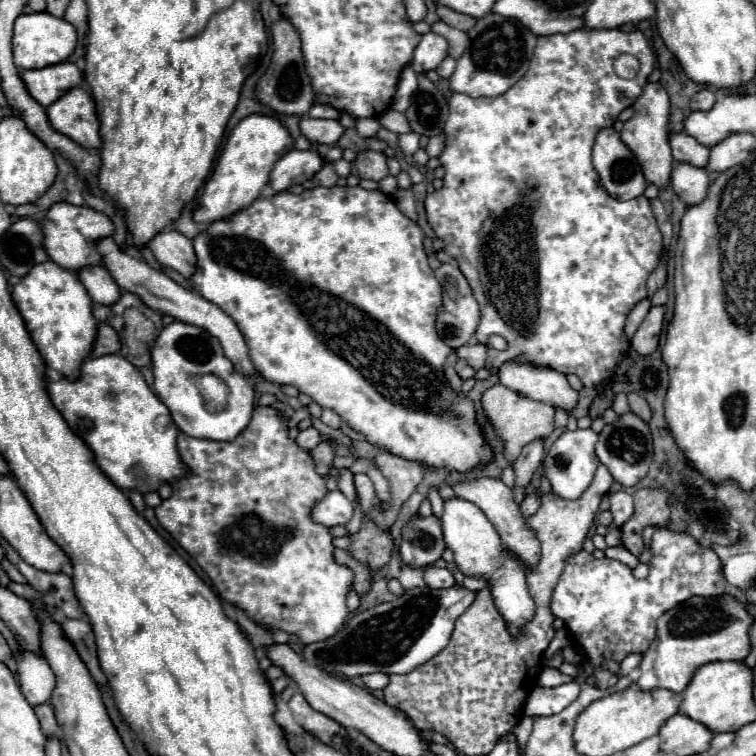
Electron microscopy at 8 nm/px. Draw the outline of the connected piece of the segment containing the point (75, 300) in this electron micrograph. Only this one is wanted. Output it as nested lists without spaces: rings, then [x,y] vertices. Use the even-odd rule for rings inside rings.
[[[52,261],[38,263],[26,277],[20,279],[18,285],[14,285],[12,299],[46,365],[66,379],[78,379],[80,367],[92,353],[92,343],[96,341],[92,299],[78,275],[58,267]]]

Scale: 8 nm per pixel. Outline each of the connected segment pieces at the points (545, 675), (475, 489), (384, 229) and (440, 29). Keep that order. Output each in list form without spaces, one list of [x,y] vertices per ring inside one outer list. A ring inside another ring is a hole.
[[[546,667],[546,669],[542,671],[542,675],[540,675],[538,683],[540,683],[542,687],[558,687],[558,685],[568,683],[568,681],[572,681],[572,677],[568,677],[568,675],[564,675],[564,673],[560,673],[558,669]]]
[[[482,477],[482,479],[466,481],[466,483],[456,483],[454,493],[456,493],[456,497],[468,499],[476,507],[480,507],[480,511],[488,517],[488,521],[500,533],[504,545],[522,561],[522,565],[526,569],[532,569],[540,561],[540,541],[536,539],[536,533],[526,525],[526,517],[522,515],[520,503],[516,503],[514,495],[512,495],[512,489],[508,489],[500,479]]]
[[[314,187],[300,195],[284,191],[266,199],[256,199],[250,207],[234,213],[232,217],[214,221],[204,231],[200,231],[192,239],[198,261],[196,273],[188,279],[188,283],[194,291],[204,295],[206,301],[218,305],[236,321],[250,347],[250,357],[266,381],[294,385],[298,391],[312,397],[312,401],[316,401],[320,407],[338,413],[348,427],[364,435],[364,439],[378,449],[392,451],[392,455],[400,455],[402,459],[424,463],[430,469],[466,473],[478,465],[482,467],[492,463],[494,451],[486,443],[482,427],[476,421],[474,401],[464,393],[454,393],[444,377],[444,361],[452,349],[444,343],[444,339],[440,339],[440,335],[436,335],[436,315],[442,303],[442,285],[428,265],[422,239],[424,233],[418,223],[408,219],[396,207],[396,203],[380,191],[366,191],[362,187]]]
[[[436,21],[432,25],[432,31],[442,35],[448,41],[448,55],[454,57],[454,59],[458,59],[464,53],[464,49],[468,47],[468,35],[460,29],[454,29],[454,27],[446,25],[444,21]]]

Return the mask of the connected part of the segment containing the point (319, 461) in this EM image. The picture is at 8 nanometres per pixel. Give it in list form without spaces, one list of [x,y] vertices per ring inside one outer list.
[[[322,441],[320,445],[316,445],[312,451],[312,461],[316,465],[316,471],[324,477],[330,477],[332,471],[332,459],[334,459],[334,443],[332,441]]]

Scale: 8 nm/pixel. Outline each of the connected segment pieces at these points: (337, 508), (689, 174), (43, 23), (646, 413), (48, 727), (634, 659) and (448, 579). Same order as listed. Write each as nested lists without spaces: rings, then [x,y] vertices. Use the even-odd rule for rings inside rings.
[[[328,491],[320,503],[316,503],[310,511],[312,521],[334,527],[334,525],[346,525],[352,519],[354,505],[340,493],[340,491]]]
[[[678,163],[672,169],[672,189],[676,191],[676,195],[688,205],[696,205],[702,203],[708,195],[708,187],[710,187],[710,177],[708,171],[692,167],[688,163]]]
[[[30,13],[30,15],[20,15],[14,23],[14,39],[12,39],[12,49],[14,49],[14,63],[18,71],[26,69],[42,69],[48,65],[56,65],[62,61],[68,61],[76,47],[76,29],[64,19],[58,19],[50,13]]]
[[[628,393],[628,403],[630,403],[630,409],[642,419],[642,421],[650,421],[650,407],[648,407],[648,403],[640,397],[640,395],[636,395],[636,393]]]
[[[38,705],[34,707],[36,715],[38,715],[38,721],[42,725],[42,731],[46,737],[58,737],[60,735],[60,727],[56,723],[56,717],[54,717],[54,711],[50,705]]]
[[[642,653],[626,655],[626,657],[620,661],[620,675],[628,675],[634,667],[638,667],[638,665],[640,665],[640,659],[642,659]]]
[[[426,567],[424,569],[424,581],[432,589],[442,589],[442,587],[452,587],[454,577],[448,569],[438,569],[438,567]]]

